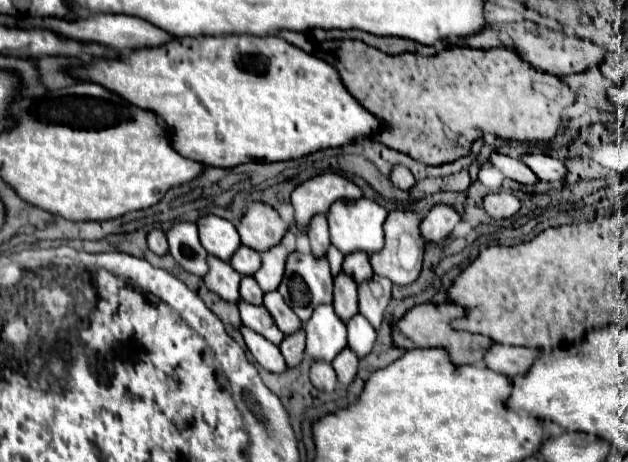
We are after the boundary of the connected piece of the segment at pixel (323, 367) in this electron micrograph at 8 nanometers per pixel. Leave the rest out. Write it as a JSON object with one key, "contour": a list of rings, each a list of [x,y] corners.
{"contour":[[[314,361],[312,363],[310,381],[318,391],[324,391],[324,393],[332,393],[336,389],[336,383],[338,383],[332,365],[324,363],[324,361]]]}

